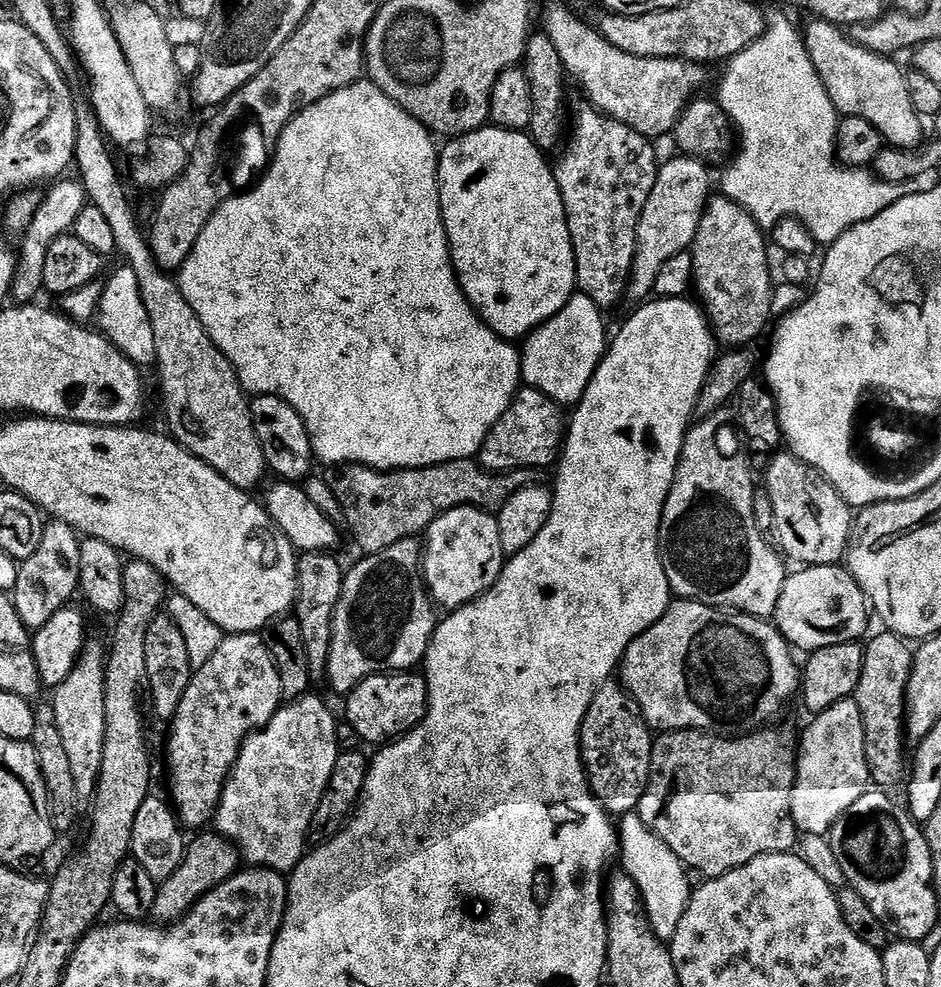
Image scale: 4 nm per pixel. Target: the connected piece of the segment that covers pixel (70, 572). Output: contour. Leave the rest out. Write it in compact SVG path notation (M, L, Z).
M53 519L43 530L42 542L38 550L21 563L17 584L12 591L13 604L18 610L19 617L31 631L41 628L54 616L58 609L65 607L74 594L77 595L80 586L81 574L81 539L76 529L69 526L64 520Z

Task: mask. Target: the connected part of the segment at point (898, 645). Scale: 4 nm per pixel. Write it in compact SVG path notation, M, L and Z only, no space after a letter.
M881 631L881 636L863 645L864 665L854 699L864 723L864 745L873 781L881 789L892 790L906 776L906 764L900 761L900 732L906 728L906 697L912 673L914 652L901 637L893 632Z

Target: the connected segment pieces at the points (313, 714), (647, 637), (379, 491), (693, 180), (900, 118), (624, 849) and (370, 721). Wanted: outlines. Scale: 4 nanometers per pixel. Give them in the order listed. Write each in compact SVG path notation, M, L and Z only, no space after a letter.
M307 694L287 706L281 706L268 725L253 732L245 742L224 784L220 805L216 808L214 828L239 848L241 857L249 865L288 874L304 859L304 843L307 845L310 840L314 810L318 810L318 802L322 802L330 774L334 774L334 762L342 751L336 742L337 723L337 717L332 717L331 710L318 697Z
M676 598L654 626L630 642L618 676L638 702L648 727L657 733L696 729L711 734L747 734L771 725L768 723L787 706L788 699L797 695L802 672L792 655L793 649L779 628L767 619Z
M475 459L451 460L429 468L401 468L399 470L367 468L365 464L338 464L329 467L326 472L330 490L334 490L334 498L338 498L338 506L342 506L343 523L348 524L357 546L364 554L381 552L386 550L386 546L394 546L394 542L411 540L427 533L429 526L443 512L454 510L458 506L470 504L474 508L499 510L518 490L527 488L529 484L537 483L538 477L536 476L538 476L538 472L534 468L522 468L503 474L489 472L481 467Z
M683 154L677 157L677 160L668 160L665 164L663 161L659 165L654 190L650 190L650 198L638 222L636 257L632 263L632 275L628 277L627 291L627 295L633 296L636 302L647 301L653 295L658 270L662 270L669 258L691 249L704 209L708 207L712 184L714 188L714 180L708 177L709 165L705 161Z
M815 18L809 21L802 28L804 45L837 113L841 117L866 118L866 122L873 124L893 148L921 147L925 139L925 121L914 110L914 102L910 102L910 90L906 90L905 69L900 69L895 64L895 59L880 56L857 44L843 27Z
M628 812L620 818L618 858L620 863L622 862L621 869L628 877L632 877L639 888L652 932L660 940L670 942L694 891L694 886L689 882L688 870L674 854L674 850L671 850L662 838L658 838L636 812Z
M415 671L382 672L366 677L356 689L347 693L346 722L358 730L365 745L383 746L417 728L428 712L428 681Z

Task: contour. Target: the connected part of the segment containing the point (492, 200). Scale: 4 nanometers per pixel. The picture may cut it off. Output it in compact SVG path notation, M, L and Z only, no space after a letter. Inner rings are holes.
M485 126L477 132L468 132L465 136L449 139L448 144L439 149L440 158L440 209L444 219L444 229L448 235L448 248L452 252L452 268L466 298L472 303L472 308L479 314L487 328L493 328L503 340L519 341L535 331L540 324L554 318L577 291L576 286L576 255L572 249L572 239L568 229L568 215L564 212L564 203L560 188L556 184L556 173L547 164L545 153L532 140L531 135L523 132L511 132L505 128Z

